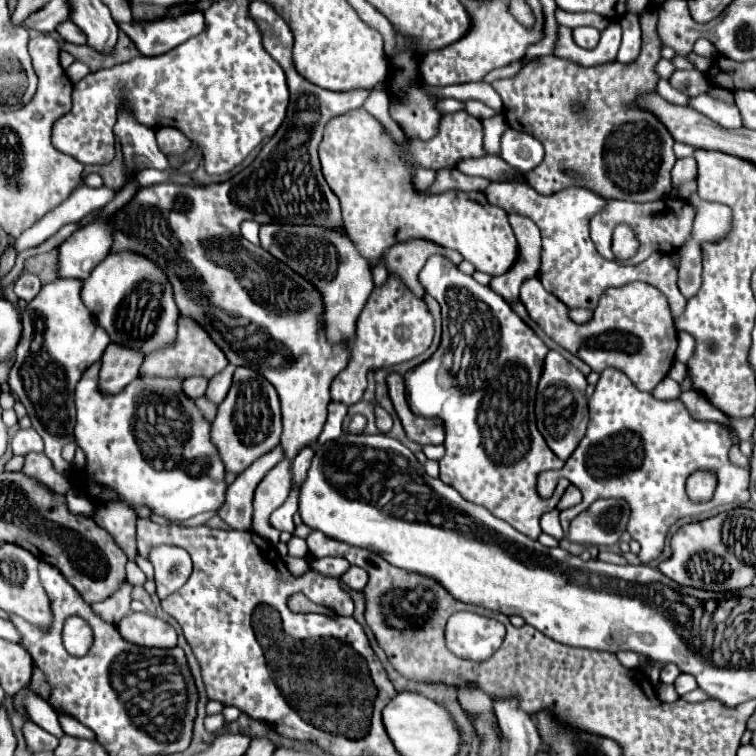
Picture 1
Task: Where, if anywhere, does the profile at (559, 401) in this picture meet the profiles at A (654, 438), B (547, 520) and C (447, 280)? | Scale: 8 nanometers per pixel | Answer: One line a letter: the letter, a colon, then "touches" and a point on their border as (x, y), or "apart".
A: touches (584, 432)
B: apart
C: touches (534, 413)

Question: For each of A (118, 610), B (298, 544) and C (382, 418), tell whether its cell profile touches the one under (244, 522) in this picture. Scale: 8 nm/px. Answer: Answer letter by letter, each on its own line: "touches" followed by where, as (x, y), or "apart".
A: apart
B: apart
C: apart

